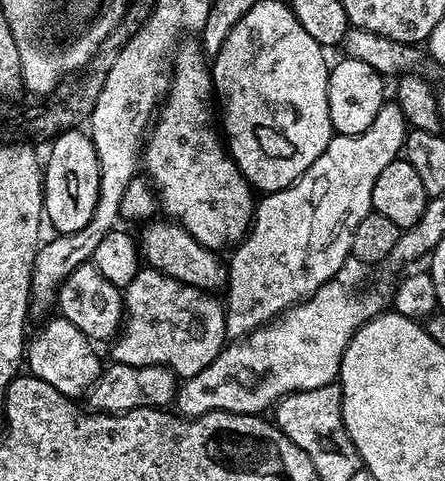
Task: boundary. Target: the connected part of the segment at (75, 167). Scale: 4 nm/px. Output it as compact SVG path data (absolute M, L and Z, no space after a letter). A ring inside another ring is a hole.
M76 127L58 134L48 147L49 161L47 157L43 165L44 220L53 224L52 232L57 235L83 231L91 215L95 215L99 199L99 155L95 143L88 132Z

